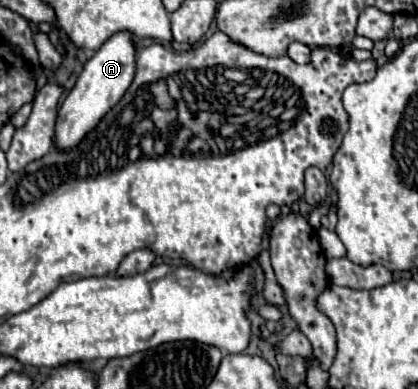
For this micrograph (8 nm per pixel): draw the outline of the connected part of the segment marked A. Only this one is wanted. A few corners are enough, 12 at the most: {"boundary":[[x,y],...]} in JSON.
{"boundary":[[127,31],[85,63],[63,101],[53,145],[77,147],[135,75]]}

